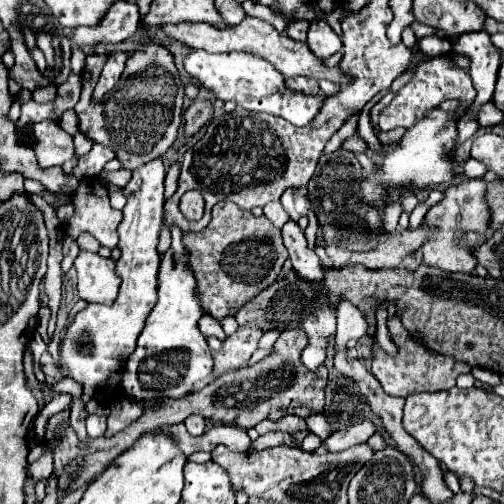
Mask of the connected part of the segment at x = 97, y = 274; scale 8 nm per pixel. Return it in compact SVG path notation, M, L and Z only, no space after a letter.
M79 252L75 258L77 270L77 292L81 300L89 304L107 304L111 306L117 298L121 278L115 274L115 260L101 258L93 252Z

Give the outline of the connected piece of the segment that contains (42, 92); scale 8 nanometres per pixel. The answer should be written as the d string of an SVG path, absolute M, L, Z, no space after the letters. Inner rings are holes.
M49 84L49 86L43 86L43 88L37 88L33 90L33 100L35 102L47 102L47 100L53 100L55 98L55 86Z

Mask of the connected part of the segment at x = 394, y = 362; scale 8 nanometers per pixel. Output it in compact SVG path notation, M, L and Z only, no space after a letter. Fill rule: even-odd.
M393 314L387 318L387 328L391 334L393 344L397 346L397 354L391 356L387 354L377 342L373 342L371 346L371 372L373 376L381 382L381 388L389 394L389 396L409 396L415 392L439 392L439 390L449 390L455 386L455 380L459 374L467 374L471 370L469 364L455 360L453 356L445 356L445 354L431 354L425 348L421 348L421 344L413 342L409 332L405 332L405 326L401 324L399 314Z

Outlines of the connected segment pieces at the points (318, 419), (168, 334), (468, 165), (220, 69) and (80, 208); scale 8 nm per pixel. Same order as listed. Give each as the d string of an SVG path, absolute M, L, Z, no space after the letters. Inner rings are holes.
M313 414L307 418L307 426L309 426L309 432L317 434L321 440L329 438L331 436L331 428L329 428L329 422L323 414Z
M177 226L171 228L173 244L165 252L165 256L161 260L161 268L159 268L159 300L157 300L155 308L151 310L151 314L147 318L145 330L137 340L135 352L125 362L125 370L123 370L123 376L121 376L121 388L131 402L145 402L145 400L163 398L163 396L181 398L181 396L189 394L189 388L195 382L205 380L211 374L211 368L213 368L211 350L207 346L205 336L197 328L197 320L203 316L203 308L201 308L201 302L195 296L195 280L193 280L193 274L187 268L187 256L185 256L185 248L181 244L181 234L183 232Z
M469 158L469 162L465 162L465 178L483 178L487 172L487 168L475 160L475 158Z
M191 52L185 62L185 70L191 74L193 82L207 88L215 98L219 100L233 100L237 106L253 112L265 112L279 118L285 118L293 126L305 126L309 124L317 112L321 110L325 96L319 94L303 94L293 92L287 88L283 74L269 64L267 60L259 56L249 56L245 52L229 52L229 54L209 54L203 52Z
M81 178L77 190L71 193L71 203L75 212L64 225L66 235L77 240L79 234L89 232L101 246L117 246L117 226L121 224L123 212L111 208L109 192L99 178Z

